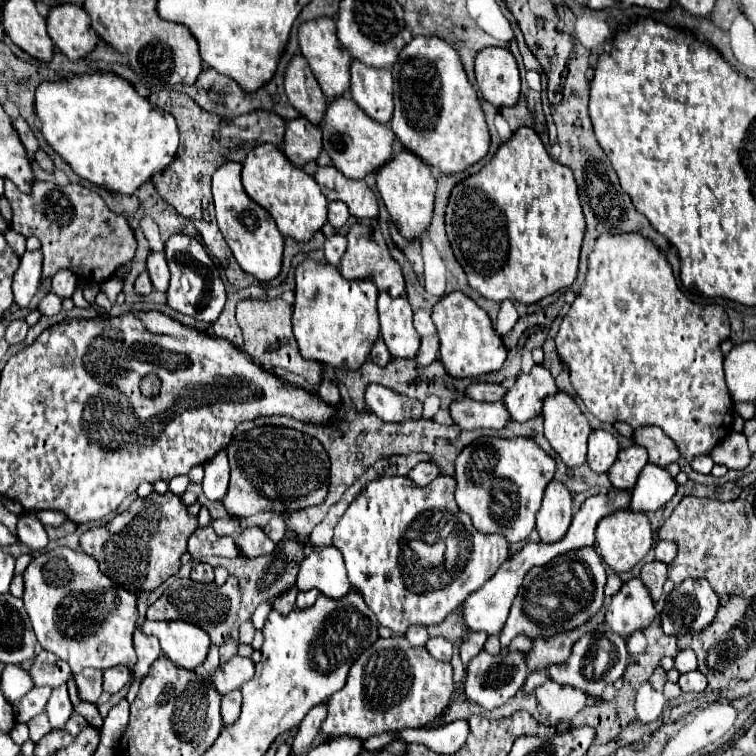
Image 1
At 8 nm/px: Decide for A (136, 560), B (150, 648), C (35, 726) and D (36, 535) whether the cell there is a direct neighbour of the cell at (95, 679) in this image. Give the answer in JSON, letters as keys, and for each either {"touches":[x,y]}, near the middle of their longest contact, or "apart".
{"A":"apart","B":"apart","C":"apart","D":"apart"}

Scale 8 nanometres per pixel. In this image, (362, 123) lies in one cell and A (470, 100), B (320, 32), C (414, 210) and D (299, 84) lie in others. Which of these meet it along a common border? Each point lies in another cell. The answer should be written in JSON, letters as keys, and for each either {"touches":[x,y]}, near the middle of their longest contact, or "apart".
{"A":{"touches":[393,132]},"B":{"touches":[338,96]},"C":{"touches":[388,160]},"D":{"touches":[324,112]}}

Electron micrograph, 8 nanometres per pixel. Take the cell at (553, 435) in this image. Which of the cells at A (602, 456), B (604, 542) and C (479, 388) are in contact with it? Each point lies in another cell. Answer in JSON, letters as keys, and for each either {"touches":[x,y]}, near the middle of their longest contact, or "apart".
{"A":{"touches":[586,446]},"B":"apart","C":"apart"}

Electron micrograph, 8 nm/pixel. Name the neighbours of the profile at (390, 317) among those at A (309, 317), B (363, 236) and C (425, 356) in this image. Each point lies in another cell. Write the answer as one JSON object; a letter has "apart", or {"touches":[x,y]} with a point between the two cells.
{"A":{"touches":[378,314]},"B":{"touches":[390,294]},"C":{"touches":[418,348]}}

